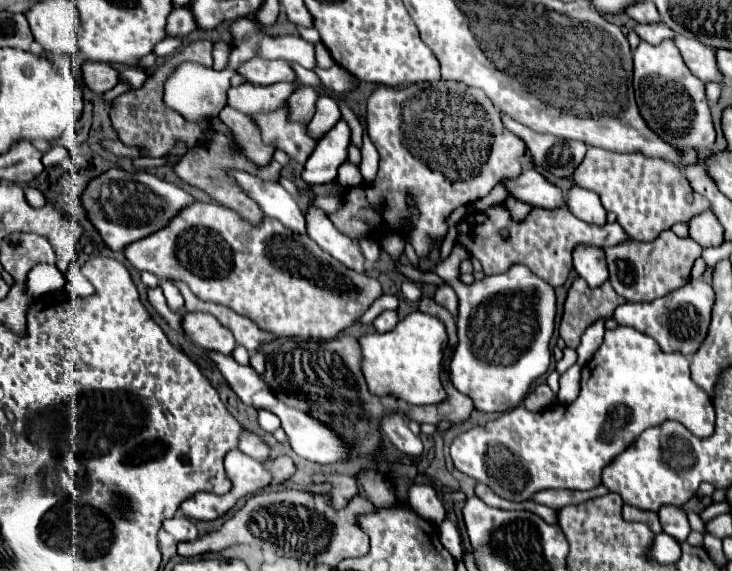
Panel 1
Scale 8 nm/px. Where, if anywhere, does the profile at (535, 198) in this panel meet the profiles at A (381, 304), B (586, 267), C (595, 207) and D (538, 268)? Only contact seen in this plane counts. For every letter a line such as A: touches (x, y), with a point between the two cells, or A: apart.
A: apart
B: apart
C: touches (563, 200)
D: touches (548, 207)

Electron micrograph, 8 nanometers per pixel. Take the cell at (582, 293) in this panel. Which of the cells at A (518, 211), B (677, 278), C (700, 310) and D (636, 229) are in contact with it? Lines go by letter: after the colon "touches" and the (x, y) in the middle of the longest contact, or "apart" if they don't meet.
A: apart
B: touches (616, 291)
C: touches (617, 307)
D: apart

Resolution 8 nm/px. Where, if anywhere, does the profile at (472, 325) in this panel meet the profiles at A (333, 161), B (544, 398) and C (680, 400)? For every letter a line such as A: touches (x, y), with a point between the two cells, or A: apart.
A: apart
B: touches (526, 395)
C: touches (508, 408)

